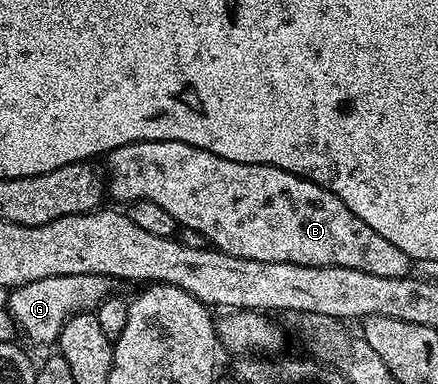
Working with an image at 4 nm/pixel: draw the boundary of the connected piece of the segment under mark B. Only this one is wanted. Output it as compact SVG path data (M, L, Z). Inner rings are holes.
M136 141L130 145L121 145L118 149L113 149L104 158L105 165L109 168L109 183L107 179L107 193L117 201L128 203L130 201L150 201L159 203L163 211L168 211L176 219L178 226L199 231L209 240L210 246L215 249L221 249L227 255L239 255L239 259L259 259L263 263L299 263L300 265L310 265L311 267L351 267L355 271L367 271L371 275L383 275L384 277L403 277L410 272L411 262L409 257L395 243L383 239L379 231L367 227L363 219L356 217L329 189L321 185L316 185L313 181L308 181L306 177L300 177L294 173L283 171L274 165L256 165L255 163L235 163L231 159L223 159L211 151L203 151L191 143L179 143L178 141Z

